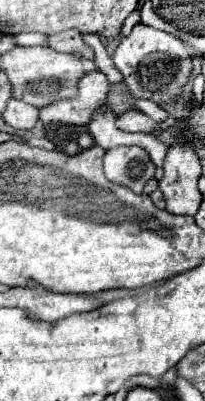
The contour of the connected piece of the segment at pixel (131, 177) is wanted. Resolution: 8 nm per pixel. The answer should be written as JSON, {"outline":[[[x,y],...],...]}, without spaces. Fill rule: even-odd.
{"outline":[[[113,147],[105,153],[105,175],[119,185],[141,193],[145,183],[153,179],[155,165],[143,147]]]}

